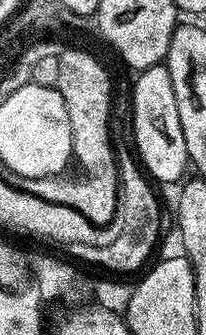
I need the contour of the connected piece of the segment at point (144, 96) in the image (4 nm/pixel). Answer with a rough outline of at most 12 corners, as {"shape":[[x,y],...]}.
{"shape":[[166,63],[131,92],[134,151],[152,181],[189,168]]}

